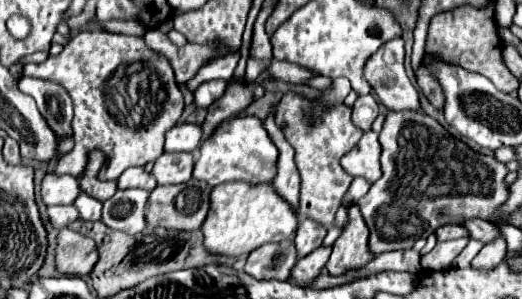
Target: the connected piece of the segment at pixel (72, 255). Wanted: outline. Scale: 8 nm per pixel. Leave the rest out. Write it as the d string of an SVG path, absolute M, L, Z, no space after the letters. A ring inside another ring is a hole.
M61 229L57 235L57 249L55 249L55 265L57 271L63 275L89 275L97 263L97 249L95 243L71 229Z

